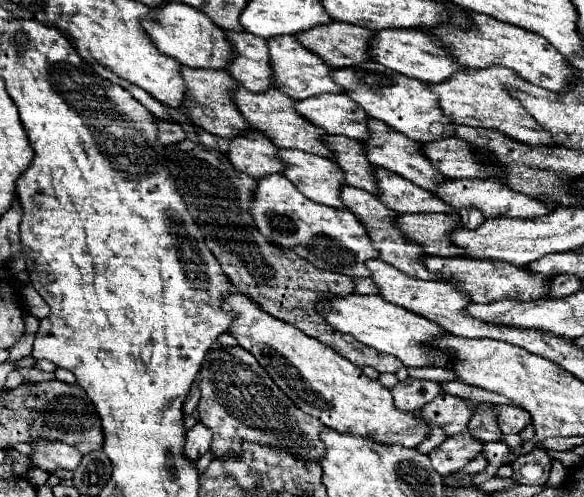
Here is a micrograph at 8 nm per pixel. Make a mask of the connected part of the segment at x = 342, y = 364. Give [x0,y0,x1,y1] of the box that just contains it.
[223,285,429,447]

